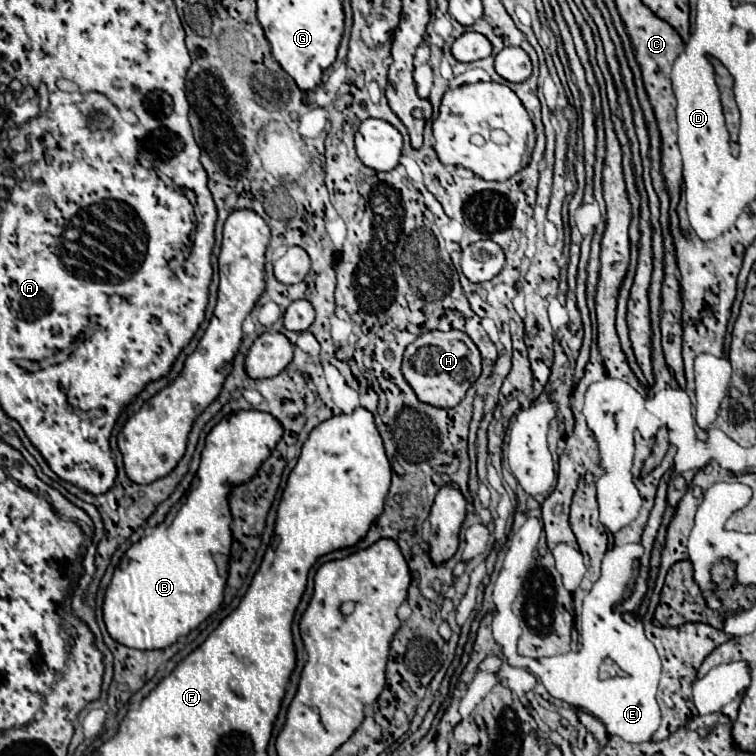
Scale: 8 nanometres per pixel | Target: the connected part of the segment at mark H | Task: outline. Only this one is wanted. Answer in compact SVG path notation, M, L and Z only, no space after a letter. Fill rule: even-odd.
M428 331L406 347L400 369L418 401L446 409L458 405L470 385L480 377L480 353L472 339L462 331Z

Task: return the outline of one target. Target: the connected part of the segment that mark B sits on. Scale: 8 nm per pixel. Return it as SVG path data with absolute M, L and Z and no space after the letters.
M256 409L236 411L212 427L198 467L200 483L168 511L156 533L134 543L114 569L102 605L102 619L114 641L142 651L164 649L220 607L226 581L218 573L214 555L230 553L232 515L226 497L232 481L248 481L258 471L280 437L280 423Z

